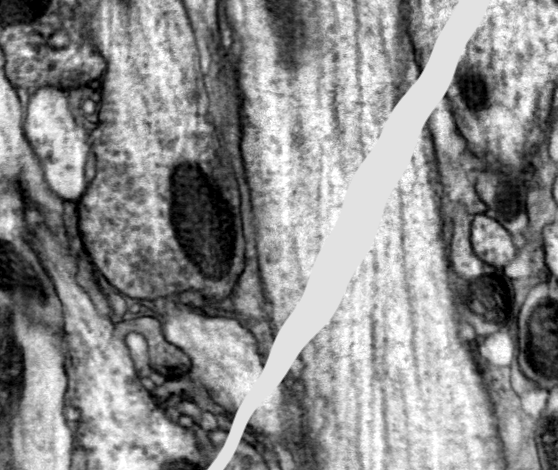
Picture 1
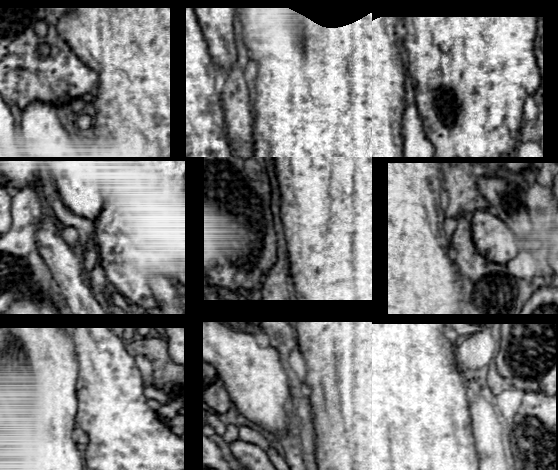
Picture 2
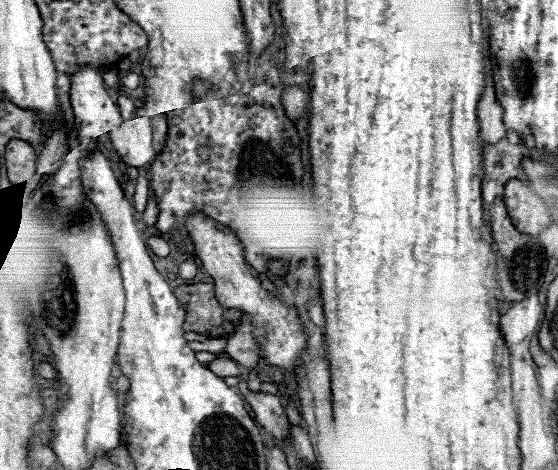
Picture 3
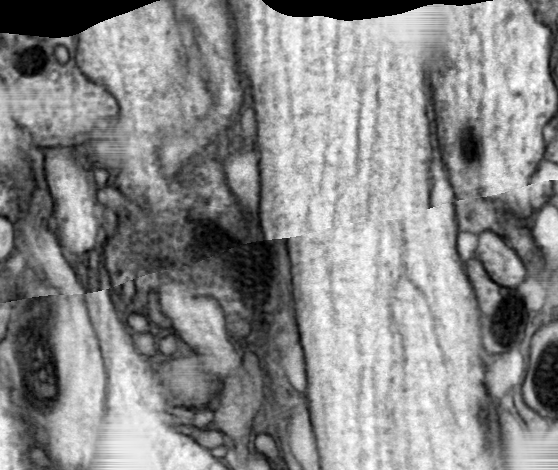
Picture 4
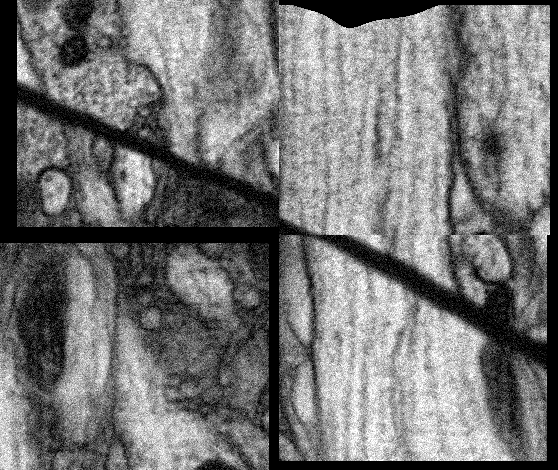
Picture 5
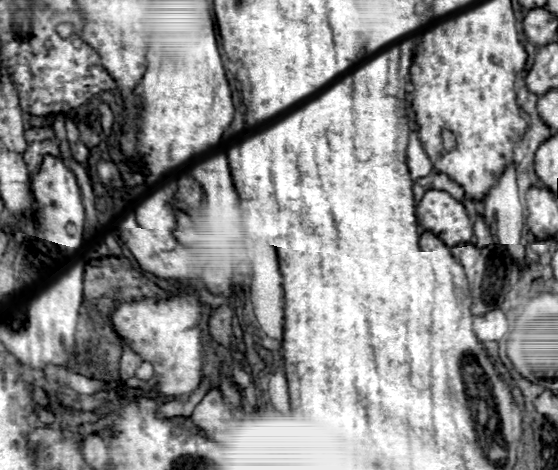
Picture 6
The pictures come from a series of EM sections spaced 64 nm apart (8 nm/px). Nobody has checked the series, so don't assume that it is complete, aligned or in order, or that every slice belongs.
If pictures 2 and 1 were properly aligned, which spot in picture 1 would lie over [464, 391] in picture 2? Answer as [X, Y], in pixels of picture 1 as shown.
[488, 394]

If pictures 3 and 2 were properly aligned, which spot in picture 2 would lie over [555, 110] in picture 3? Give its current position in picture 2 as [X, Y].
[483, 146]

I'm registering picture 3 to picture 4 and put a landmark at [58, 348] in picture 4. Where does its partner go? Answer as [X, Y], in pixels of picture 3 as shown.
[77, 265]

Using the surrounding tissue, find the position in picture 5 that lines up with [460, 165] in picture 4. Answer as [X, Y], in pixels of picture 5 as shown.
[481, 158]

